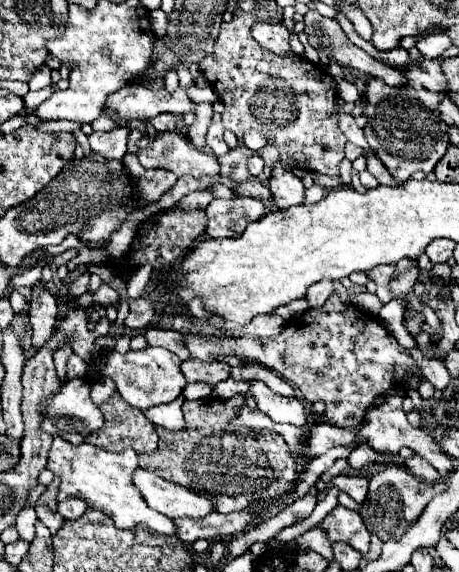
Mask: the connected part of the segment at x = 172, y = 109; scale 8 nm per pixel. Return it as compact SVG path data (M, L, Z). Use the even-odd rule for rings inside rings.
M177 65L177 67L179 67L179 89L175 93L170 93L165 88L154 91L143 87L143 85L127 85L127 87L123 87L123 89L119 89L119 91L115 91L107 97L107 101L105 101L107 105L103 107L103 113L115 115L113 121L119 125L121 121L131 121L131 119L147 121L147 119L151 119L155 115L161 115L161 113L183 115L187 111L195 111L197 105L191 103L189 97L187 97L187 87L193 85L193 77L189 73L189 67L185 67L185 65Z

